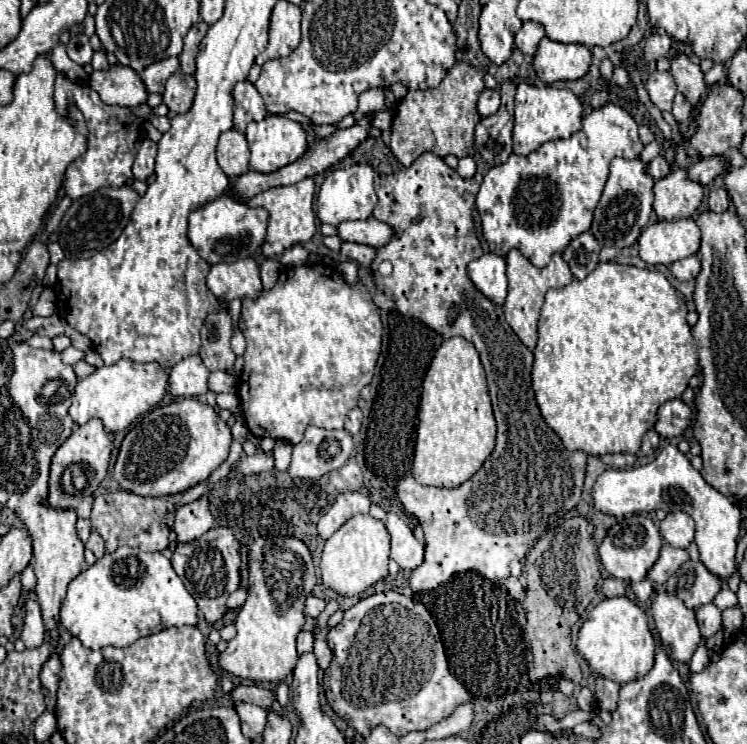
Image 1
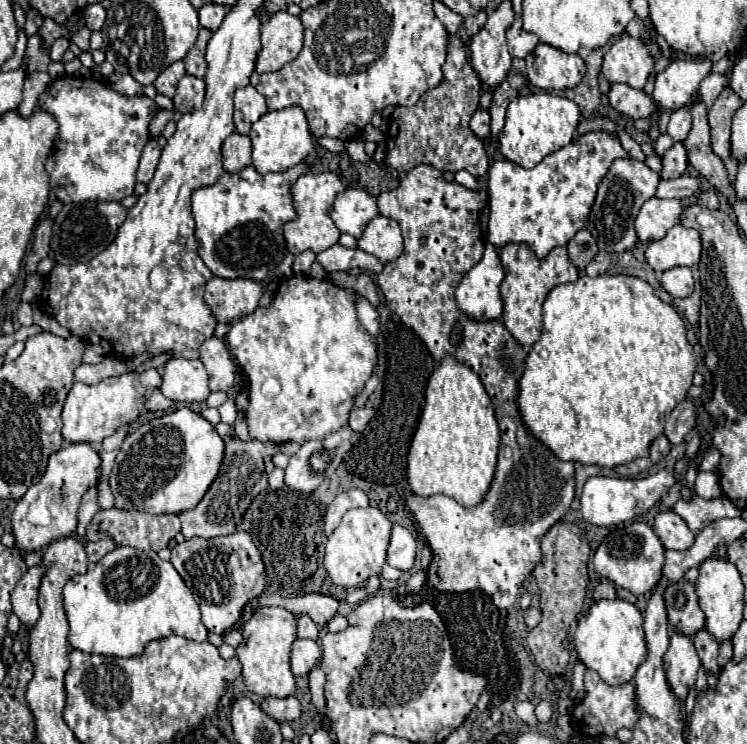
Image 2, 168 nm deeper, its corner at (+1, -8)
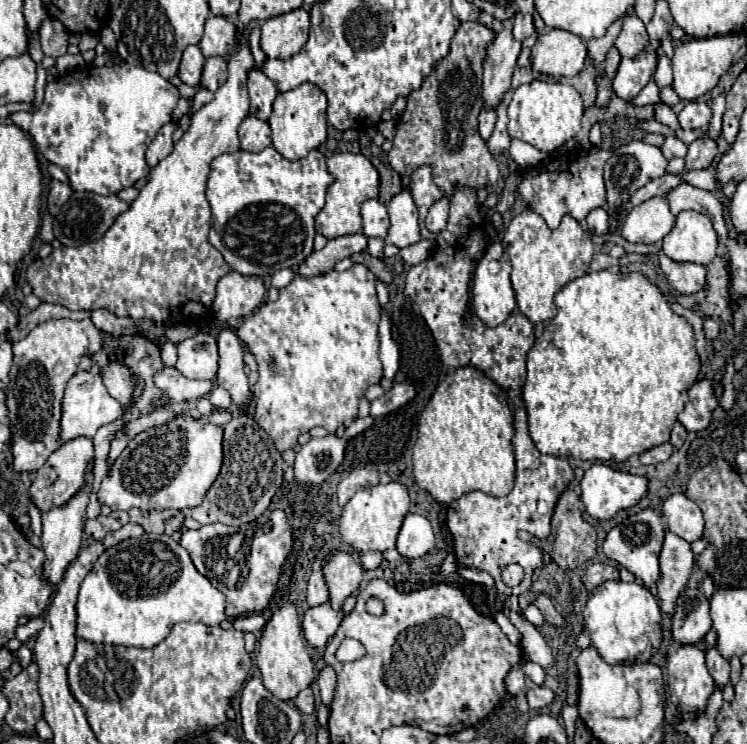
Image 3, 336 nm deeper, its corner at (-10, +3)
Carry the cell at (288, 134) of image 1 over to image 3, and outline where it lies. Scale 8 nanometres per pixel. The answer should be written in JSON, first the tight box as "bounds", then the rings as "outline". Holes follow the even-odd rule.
{"bounds":[269,82,327,160],"outline":[[[305,82],[293,90],[277,94],[273,104],[273,116],[269,118],[269,126],[273,130],[273,146],[287,160],[301,160],[313,148],[319,148],[327,140],[327,98],[319,86]]]}

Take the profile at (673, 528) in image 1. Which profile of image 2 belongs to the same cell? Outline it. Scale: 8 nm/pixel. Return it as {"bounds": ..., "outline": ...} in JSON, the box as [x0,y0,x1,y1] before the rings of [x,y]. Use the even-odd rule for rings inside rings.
{"bounds":[654,511,696,551],"outline":[[[674,511],[658,513],[654,521],[654,533],[660,537],[666,549],[674,551],[686,551],[696,539],[696,535],[688,529],[684,519],[678,517]]]}

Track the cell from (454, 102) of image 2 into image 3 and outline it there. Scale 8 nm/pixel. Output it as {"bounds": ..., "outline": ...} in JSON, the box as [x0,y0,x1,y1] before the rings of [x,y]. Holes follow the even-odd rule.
{"bounds":[389,22,499,196],"outline":[[[461,22],[457,28],[449,54],[437,62],[435,70],[423,80],[421,88],[407,98],[407,108],[397,122],[397,134],[393,138],[393,148],[389,150],[389,164],[401,178],[411,176],[419,166],[429,166],[433,170],[435,184],[443,190],[445,196],[453,194],[455,186],[465,186],[471,190],[491,188],[499,178],[499,168],[493,154],[487,150],[487,142],[477,132],[477,116],[483,108],[481,98],[481,78],[483,78],[483,60],[487,56],[487,44],[495,38],[491,28],[485,28],[479,22]]]}

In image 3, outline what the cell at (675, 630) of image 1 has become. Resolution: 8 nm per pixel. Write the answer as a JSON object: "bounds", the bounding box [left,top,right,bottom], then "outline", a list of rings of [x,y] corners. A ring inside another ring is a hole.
{"bounds":[667,646,715,718],"outline":[[[683,646],[671,652],[667,660],[667,684],[669,684],[669,698],[679,708],[681,714],[691,712],[693,718],[697,718],[697,712],[705,712],[709,696],[715,690],[715,682],[711,680],[705,666],[705,652],[697,646]]]}

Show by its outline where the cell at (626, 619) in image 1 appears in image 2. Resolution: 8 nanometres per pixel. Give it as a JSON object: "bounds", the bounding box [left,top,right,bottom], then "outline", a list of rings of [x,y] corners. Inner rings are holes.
{"bounds":[574,599,646,685],"outline":[[[602,599],[596,601],[584,617],[578,621],[578,629],[574,635],[574,647],[578,659],[594,669],[604,683],[608,685],[624,685],[632,681],[636,669],[646,659],[646,641],[644,641],[644,617],[636,609],[636,605],[624,599]]]}

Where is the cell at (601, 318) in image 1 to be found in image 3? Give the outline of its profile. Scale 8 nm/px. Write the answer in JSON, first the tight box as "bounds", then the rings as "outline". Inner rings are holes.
{"bounds":[523,270,701,462],"outline":[[[609,270],[601,272],[589,272],[581,278],[571,280],[565,288],[561,288],[555,296],[557,304],[557,314],[553,320],[545,324],[545,332],[541,338],[535,340],[529,356],[527,356],[527,380],[523,386],[523,400],[525,400],[525,410],[529,416],[529,434],[537,446],[539,452],[551,454],[551,456],[561,456],[561,458],[579,458],[579,460],[615,460],[615,462],[625,462],[633,454],[643,454],[649,448],[655,448],[663,442],[669,440],[671,426],[677,422],[679,412],[687,404],[687,392],[695,384],[701,362],[695,350],[695,336],[693,328],[689,322],[681,316],[677,316],[665,296],[659,292],[657,286],[653,286],[643,274],[613,274]]]}

